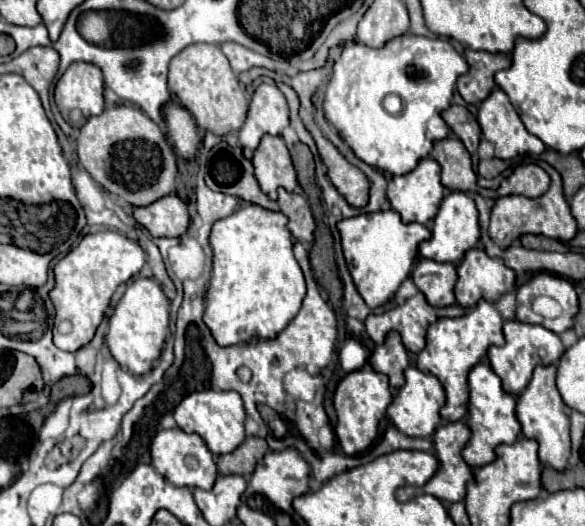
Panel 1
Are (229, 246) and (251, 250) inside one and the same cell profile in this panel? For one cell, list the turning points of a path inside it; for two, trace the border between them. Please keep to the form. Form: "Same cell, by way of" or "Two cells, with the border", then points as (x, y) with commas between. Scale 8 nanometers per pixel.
Same cell, by way of (233, 250)

